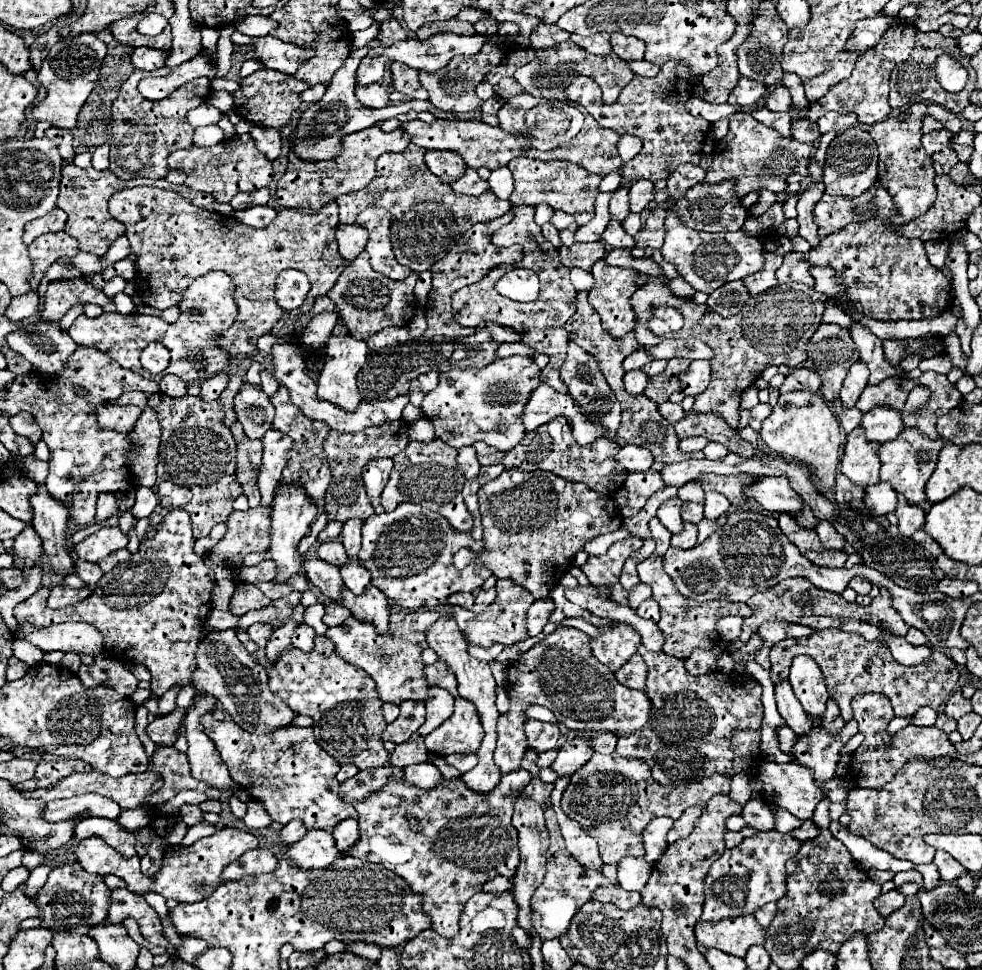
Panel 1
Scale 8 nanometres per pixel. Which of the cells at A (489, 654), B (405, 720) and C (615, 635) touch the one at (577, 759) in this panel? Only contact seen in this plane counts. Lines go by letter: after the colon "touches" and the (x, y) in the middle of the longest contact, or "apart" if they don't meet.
A: apart
B: apart
C: apart

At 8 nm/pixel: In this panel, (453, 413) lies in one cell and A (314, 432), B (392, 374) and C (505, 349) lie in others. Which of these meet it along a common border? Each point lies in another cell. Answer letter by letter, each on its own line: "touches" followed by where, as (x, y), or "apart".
A: apart
B: touches (468, 368)
C: touches (516, 354)

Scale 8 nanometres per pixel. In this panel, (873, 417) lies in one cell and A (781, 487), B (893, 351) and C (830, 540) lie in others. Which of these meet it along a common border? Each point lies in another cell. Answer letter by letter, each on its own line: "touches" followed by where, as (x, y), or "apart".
A: apart
B: apart
C: apart

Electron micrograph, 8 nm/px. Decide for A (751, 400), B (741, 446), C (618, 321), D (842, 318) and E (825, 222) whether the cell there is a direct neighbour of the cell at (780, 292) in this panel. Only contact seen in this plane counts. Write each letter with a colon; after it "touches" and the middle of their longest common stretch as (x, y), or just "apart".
A: touches (742, 393)
B: touches (718, 416)
C: touches (633, 309)
D: touches (823, 312)
E: apart

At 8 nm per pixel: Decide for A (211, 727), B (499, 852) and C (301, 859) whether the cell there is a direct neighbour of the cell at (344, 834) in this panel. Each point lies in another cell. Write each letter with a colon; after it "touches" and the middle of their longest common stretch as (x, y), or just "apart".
A: touches (342, 819)
B: touches (356, 839)
C: touches (334, 841)

